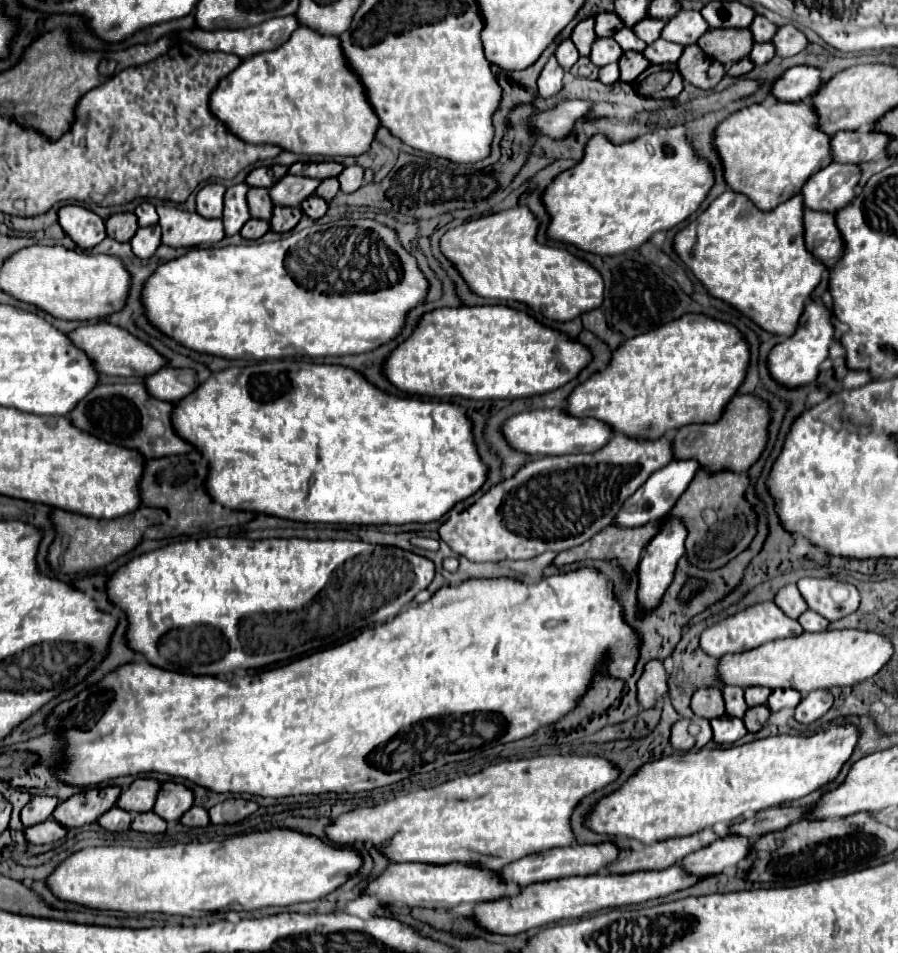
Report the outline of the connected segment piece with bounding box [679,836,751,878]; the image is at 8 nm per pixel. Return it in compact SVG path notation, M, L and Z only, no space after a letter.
M727 836L725 840L719 838L711 846L689 854L679 862L685 874L693 874L697 878L705 878L711 874L723 872L727 866L739 864L751 848L751 840L743 836Z

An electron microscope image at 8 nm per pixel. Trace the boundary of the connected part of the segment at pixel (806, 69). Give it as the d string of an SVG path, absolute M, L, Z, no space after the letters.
M795 66L785 70L771 86L771 96L785 102L805 102L821 86L821 72L811 66Z

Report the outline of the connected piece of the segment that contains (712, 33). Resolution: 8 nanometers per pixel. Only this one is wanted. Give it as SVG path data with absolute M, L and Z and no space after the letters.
M719 28L707 30L707 34L703 34L697 44L709 58L715 58L723 66L729 66L747 58L755 42L747 28Z

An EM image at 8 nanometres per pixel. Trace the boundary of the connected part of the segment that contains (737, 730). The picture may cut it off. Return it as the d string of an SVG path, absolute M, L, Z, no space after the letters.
M727 714L719 716L719 718L713 718L711 728L713 728L713 740L717 744L733 744L747 734L743 720L741 718L731 718Z

